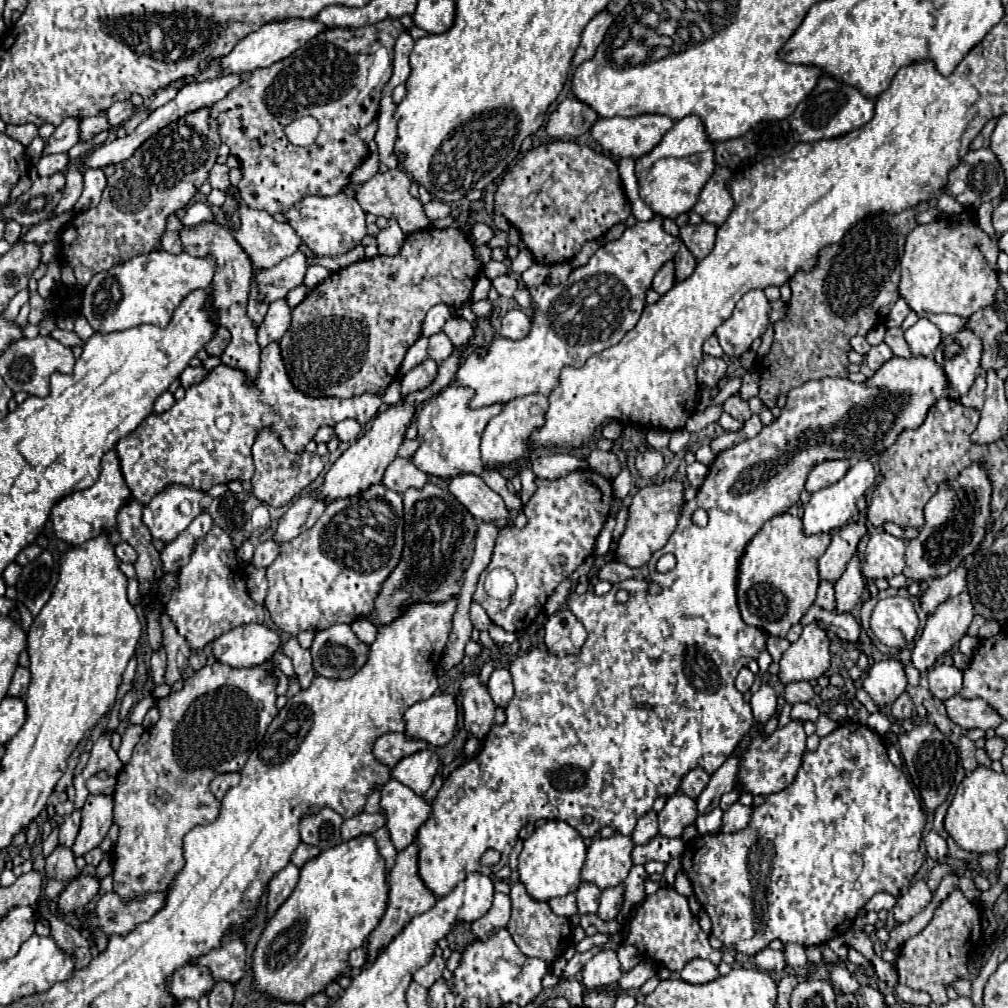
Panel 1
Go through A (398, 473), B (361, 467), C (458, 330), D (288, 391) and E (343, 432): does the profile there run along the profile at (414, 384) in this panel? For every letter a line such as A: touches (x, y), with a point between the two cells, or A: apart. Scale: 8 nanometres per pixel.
A: apart
B: touches (426, 385)
C: apart
D: apart
E: apart

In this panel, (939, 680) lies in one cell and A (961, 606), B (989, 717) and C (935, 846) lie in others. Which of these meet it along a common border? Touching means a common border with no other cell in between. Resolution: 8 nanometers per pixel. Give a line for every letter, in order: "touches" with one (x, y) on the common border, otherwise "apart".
A: touches (932, 667)
B: touches (951, 697)
C: apart

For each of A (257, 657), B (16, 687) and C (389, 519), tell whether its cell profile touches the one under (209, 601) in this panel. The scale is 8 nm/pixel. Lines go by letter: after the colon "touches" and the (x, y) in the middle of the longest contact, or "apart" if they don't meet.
A: touches (236, 627)
B: apart
C: touches (265, 611)

